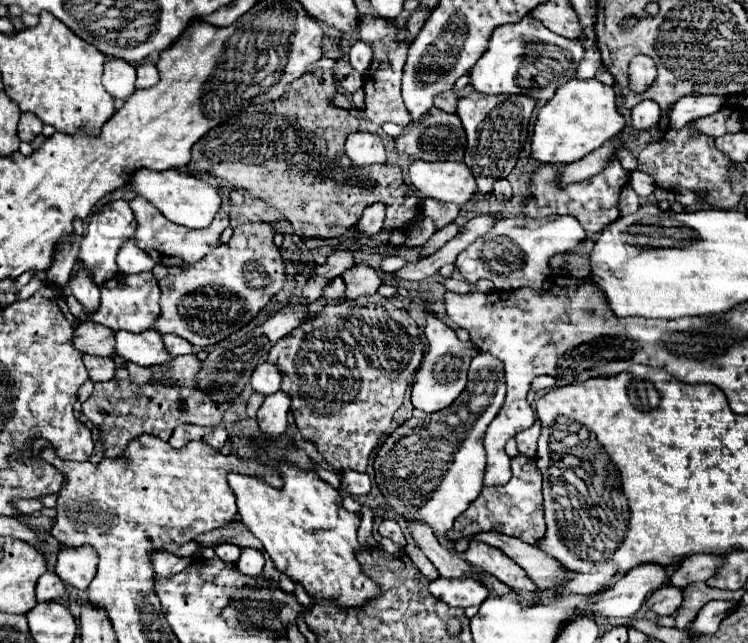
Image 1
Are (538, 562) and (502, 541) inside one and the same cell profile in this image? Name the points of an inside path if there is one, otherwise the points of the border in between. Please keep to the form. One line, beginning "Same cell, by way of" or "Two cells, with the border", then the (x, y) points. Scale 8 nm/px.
Same cell, by way of (520, 552)

